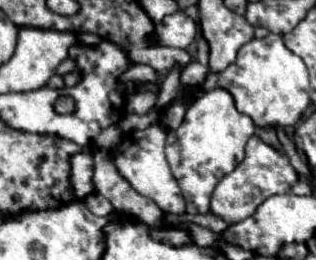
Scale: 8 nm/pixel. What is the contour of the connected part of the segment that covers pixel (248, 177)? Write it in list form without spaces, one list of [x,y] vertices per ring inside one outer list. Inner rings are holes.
[[[251,137],[247,147],[245,147],[245,159],[235,167],[235,171],[231,171],[229,175],[225,175],[213,195],[211,195],[211,213],[223,217],[227,223],[239,223],[247,217],[251,217],[255,213],[255,209],[269,199],[271,195],[277,193],[289,193],[291,185],[299,179],[297,171],[291,167],[289,159],[285,155],[281,155],[279,151],[275,151],[271,145],[263,143],[259,137]]]

